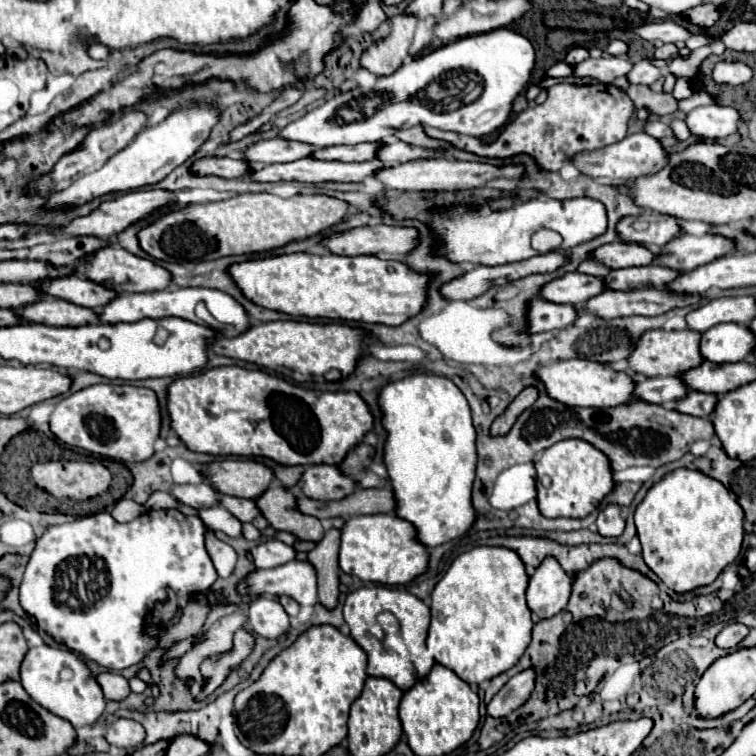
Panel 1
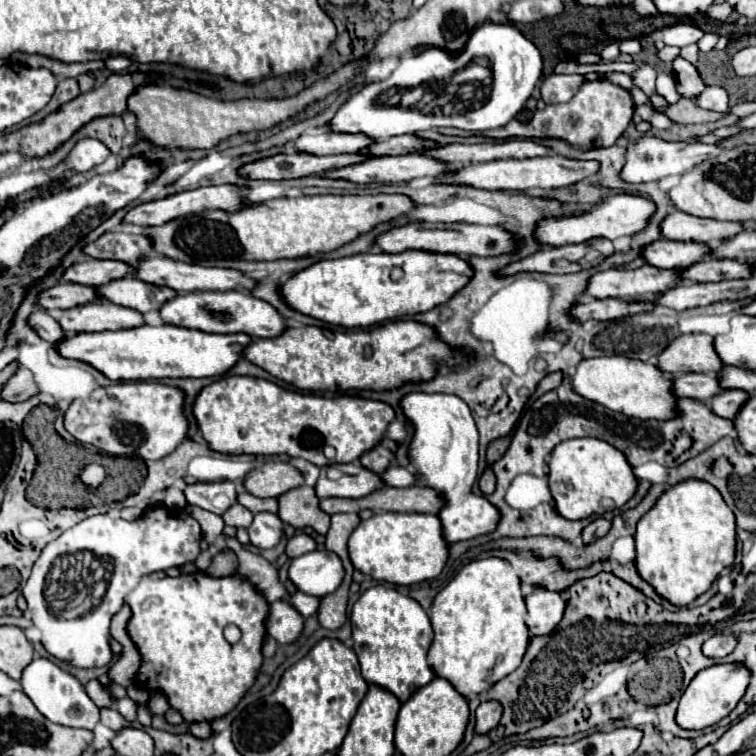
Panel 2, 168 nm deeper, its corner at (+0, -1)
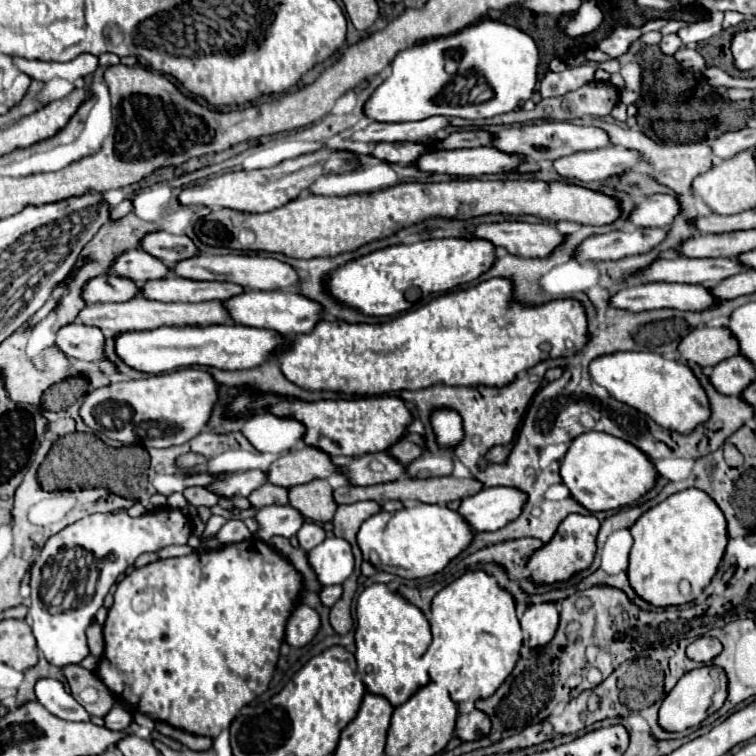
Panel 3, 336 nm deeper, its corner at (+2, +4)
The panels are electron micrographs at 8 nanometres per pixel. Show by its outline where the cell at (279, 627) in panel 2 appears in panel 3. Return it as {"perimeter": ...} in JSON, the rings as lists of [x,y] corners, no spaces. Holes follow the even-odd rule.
{"perimeter":[[[299,605],[287,623],[285,641],[293,647],[305,647],[307,643],[313,641],[319,627],[321,627],[319,613],[307,605]]]}

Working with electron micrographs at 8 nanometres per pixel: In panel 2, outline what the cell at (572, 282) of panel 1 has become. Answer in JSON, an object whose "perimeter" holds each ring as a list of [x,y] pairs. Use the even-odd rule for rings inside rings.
{"perimeter":[[[641,266],[637,270],[605,270],[591,276],[585,296],[591,298],[619,298],[619,300],[651,300],[679,282],[677,270],[661,270],[655,266]]]}

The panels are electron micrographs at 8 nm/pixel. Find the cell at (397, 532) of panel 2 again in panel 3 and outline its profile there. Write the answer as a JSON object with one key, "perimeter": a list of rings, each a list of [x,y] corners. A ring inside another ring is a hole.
{"perimeter":[[[417,503],[415,507],[405,507],[401,511],[381,511],[369,517],[359,533],[357,541],[363,559],[373,563],[375,569],[405,577],[419,579],[443,571],[451,559],[455,559],[463,549],[469,547],[475,533],[465,525],[465,519],[449,509],[447,505],[427,505]]]}

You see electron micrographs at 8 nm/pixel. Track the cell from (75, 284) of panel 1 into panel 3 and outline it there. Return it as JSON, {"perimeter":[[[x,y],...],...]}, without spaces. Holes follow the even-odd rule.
{"perimeter":[[[169,275],[165,279],[147,281],[141,285],[143,297],[155,301],[211,301],[211,299],[229,299],[237,293],[245,293],[245,287],[233,285],[227,281],[189,281],[185,277]]]}

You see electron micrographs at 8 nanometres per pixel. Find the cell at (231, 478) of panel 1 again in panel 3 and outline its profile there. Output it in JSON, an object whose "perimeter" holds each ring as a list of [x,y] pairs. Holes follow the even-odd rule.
{"perimeter":[[[305,445],[303,449],[295,449],[283,453],[277,461],[271,463],[267,475],[269,481],[281,487],[295,487],[301,483],[309,483],[313,479],[325,479],[333,473],[339,473],[339,467],[333,465],[333,459],[321,451]]]}

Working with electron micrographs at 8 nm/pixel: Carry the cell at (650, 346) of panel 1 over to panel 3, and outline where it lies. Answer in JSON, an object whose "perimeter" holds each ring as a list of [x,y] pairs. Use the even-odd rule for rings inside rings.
{"perimeter":[[[725,327],[693,329],[681,341],[679,353],[685,361],[693,361],[701,367],[713,367],[739,353],[737,337],[733,337],[733,333],[729,333]]]}

